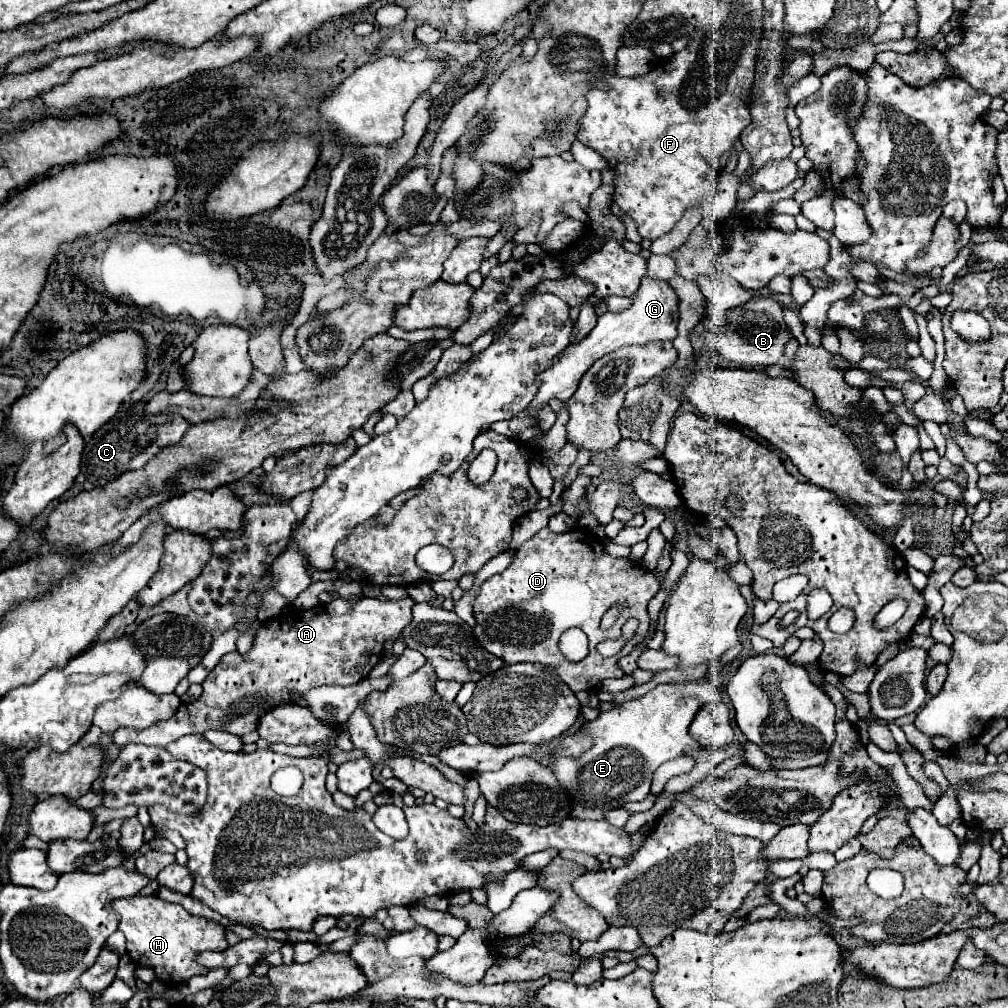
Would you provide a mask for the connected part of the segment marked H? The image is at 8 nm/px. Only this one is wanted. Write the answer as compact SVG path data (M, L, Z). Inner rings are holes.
M128 896L114 900L112 908L120 914L120 930L126 936L126 952L136 964L150 966L156 970L158 980L184 984L196 974L208 974L208 968L202 968L196 962L196 956L204 950L226 950L226 928L216 920L204 916L188 914L180 904L166 902L158 896Z

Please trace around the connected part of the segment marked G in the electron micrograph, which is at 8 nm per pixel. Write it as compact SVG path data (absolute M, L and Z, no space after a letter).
M642 278L640 290L634 296L632 308L620 314L602 314L598 316L598 324L592 328L592 332L578 344L572 344L566 348L566 352L558 358L558 362L542 374L542 384L530 404L530 408L536 412L540 406L548 404L550 398L566 398L574 394L574 388L578 388L578 380L584 376L584 372L602 356L618 350L626 344L648 344L650 340L674 340L676 338L676 326L678 326L678 296L664 280L648 280Z

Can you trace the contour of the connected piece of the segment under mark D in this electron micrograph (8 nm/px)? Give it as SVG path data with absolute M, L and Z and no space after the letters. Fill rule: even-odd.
M542 528L536 536L520 546L514 562L504 572L484 582L474 600L474 636L490 654L508 664L534 662L552 666L572 692L590 692L606 678L624 676L624 672L618 668L618 660L630 654L648 634L646 606L658 590L660 580L652 572L630 562L628 558L614 558L606 554L602 542L594 538L592 532L584 534L574 530L554 534L548 528ZM612 604L624 604L624 618L616 620L608 632L600 628L600 620L606 610L612 608ZM628 618L636 618L640 622L636 636L616 656L602 658L596 652L596 644L618 638L620 628ZM574 626L586 632L590 640L590 654L578 664L570 664L558 650L558 634Z

